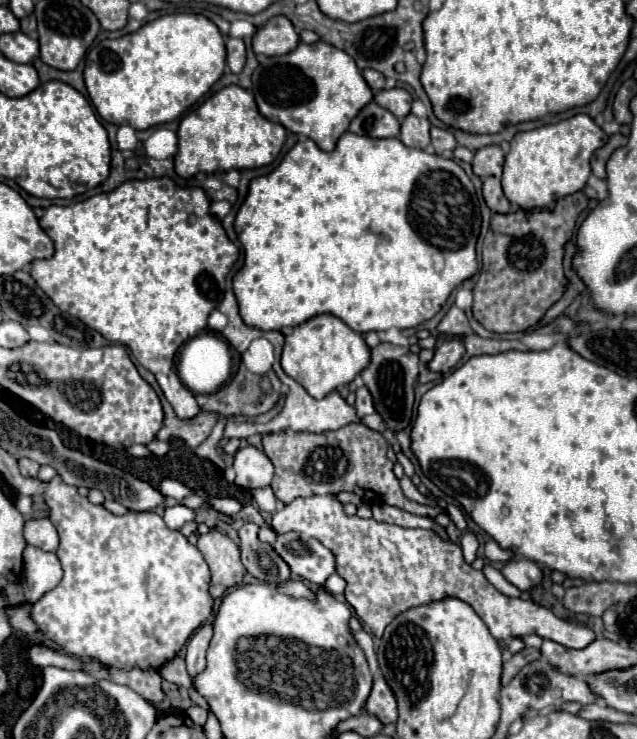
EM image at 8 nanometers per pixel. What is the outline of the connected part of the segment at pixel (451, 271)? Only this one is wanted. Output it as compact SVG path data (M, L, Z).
M346 132L338 140L336 150L332 152L322 152L312 140L296 142L296 146L284 156L284 160L274 172L270 172L268 176L254 178L250 182L248 196L236 214L234 228L238 240L244 246L244 266L234 276L234 294L240 306L242 320L260 330L292 328L318 314L338 316L342 322L346 322L352 330L360 334L366 334L370 330L382 332L390 328L400 328L400 330L414 328L424 320L430 320L444 306L450 292L478 272L476 240L480 234L480 208L476 204L474 184L454 160L446 160L438 154L430 154L418 148L408 148L398 138L376 140L376 138Z

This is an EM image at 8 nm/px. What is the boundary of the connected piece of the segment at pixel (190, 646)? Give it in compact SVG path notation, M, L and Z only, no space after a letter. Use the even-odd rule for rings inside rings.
M202 624L186 644L186 666L194 678L206 668L206 650L212 640L212 624Z

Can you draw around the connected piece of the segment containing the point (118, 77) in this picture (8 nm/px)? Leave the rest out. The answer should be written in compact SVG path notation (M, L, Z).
M166 14L140 30L116 40L100 40L92 44L86 56L84 80L90 100L98 114L112 124L130 124L134 130L146 130L176 120L186 108L194 106L224 74L226 46L218 26L202 14Z

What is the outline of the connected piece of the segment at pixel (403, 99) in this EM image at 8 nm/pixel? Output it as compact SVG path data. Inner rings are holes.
M392 88L392 90L380 90L374 94L374 102L382 108L390 110L398 120L406 118L410 114L412 96L404 88Z

